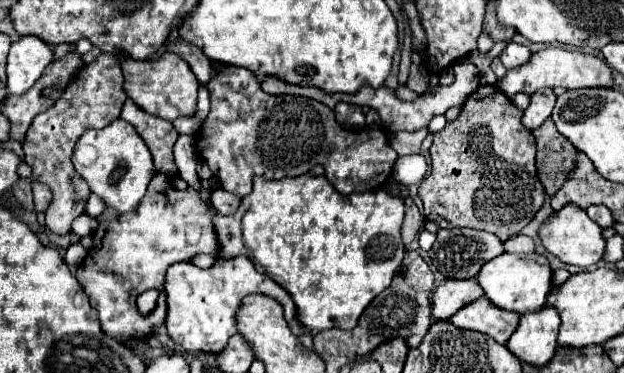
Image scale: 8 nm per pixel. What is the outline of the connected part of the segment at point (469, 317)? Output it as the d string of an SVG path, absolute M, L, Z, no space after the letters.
M480 297L474 303L462 307L450 319L450 323L458 325L458 329L486 333L486 335L490 335L494 341L498 341L502 345L506 345L510 335L516 331L518 321L520 321L518 313L502 311L502 309L490 305L490 301L486 297Z

